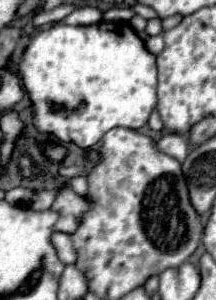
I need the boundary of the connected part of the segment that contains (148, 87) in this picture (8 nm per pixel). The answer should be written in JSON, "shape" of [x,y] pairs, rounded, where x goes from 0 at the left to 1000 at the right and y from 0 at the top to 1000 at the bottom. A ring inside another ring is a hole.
{"shape":[[[468,70],[403,90],[255,83],[218,103],[181,103],[106,170],[88,203],[88,257],[153,350],[162,430],[199,450],[245,450],[273,477],[356,477],[375,497],[440,490],[523,423],[653,430],[727,350],[718,183],[681,170],[662,130],[588,70]]]}

